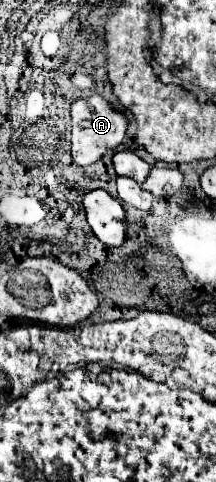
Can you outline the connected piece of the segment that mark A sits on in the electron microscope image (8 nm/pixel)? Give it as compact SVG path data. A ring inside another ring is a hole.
M91 95L87 99L79 99L71 105L71 119L73 119L73 137L71 137L71 155L73 161L81 167L87 167L99 161L107 151L115 151L125 135L127 135L127 117L125 113L117 111L107 99L101 95Z

